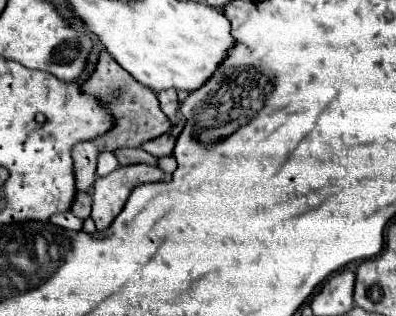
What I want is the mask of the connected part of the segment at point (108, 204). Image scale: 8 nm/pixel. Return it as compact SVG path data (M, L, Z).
M155 165L119 167L105 177L97 177L91 193L91 219L95 221L97 231L105 231L113 223L113 219L121 213L127 197L137 185L155 181L169 181L169 175Z

